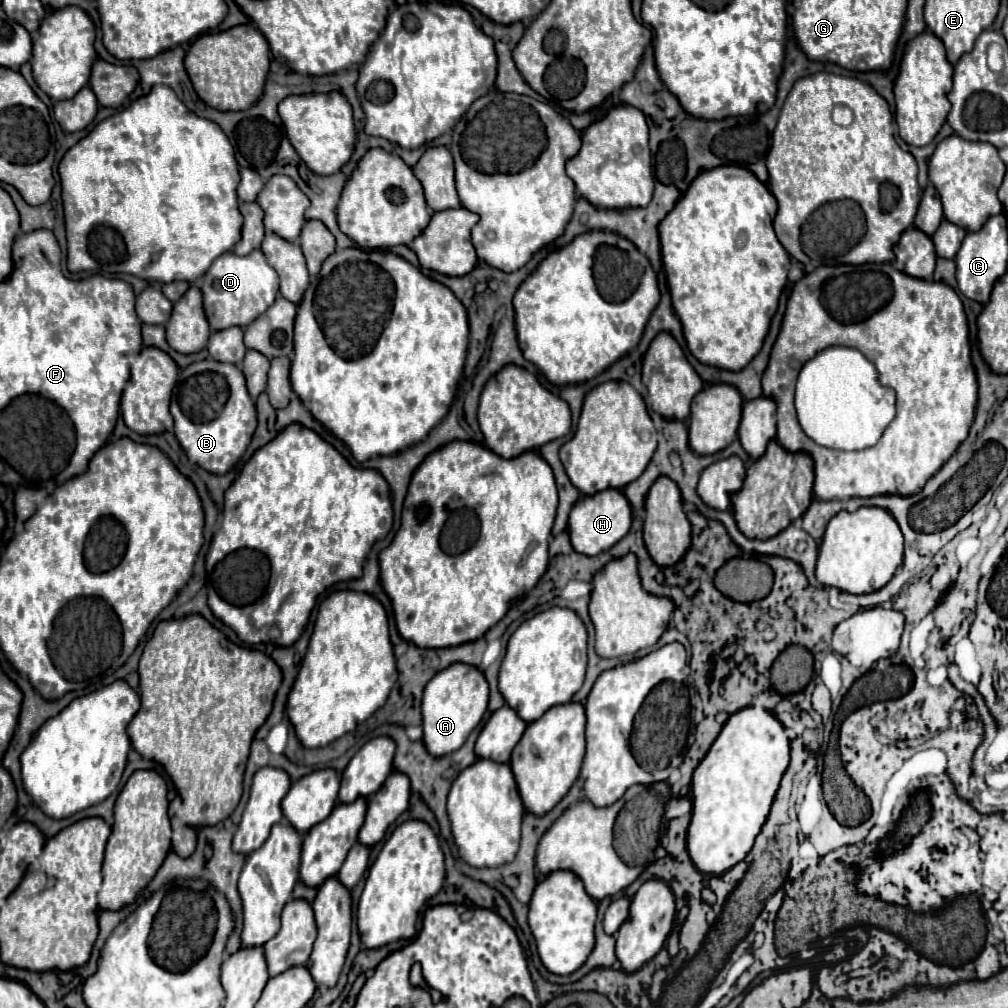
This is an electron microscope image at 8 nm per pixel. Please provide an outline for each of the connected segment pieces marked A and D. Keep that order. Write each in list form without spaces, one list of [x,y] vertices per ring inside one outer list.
[[[451,666],[451,670],[441,670],[425,686],[421,714],[423,714],[423,744],[427,752],[435,758],[451,754],[463,746],[467,736],[481,722],[489,700],[489,686],[475,666]]]
[[[253,250],[247,256],[237,256],[227,252],[219,256],[207,274],[193,282],[203,294],[203,310],[213,332],[225,330],[231,326],[247,328],[255,318],[259,318],[279,294],[277,272],[267,264],[261,250]]]

